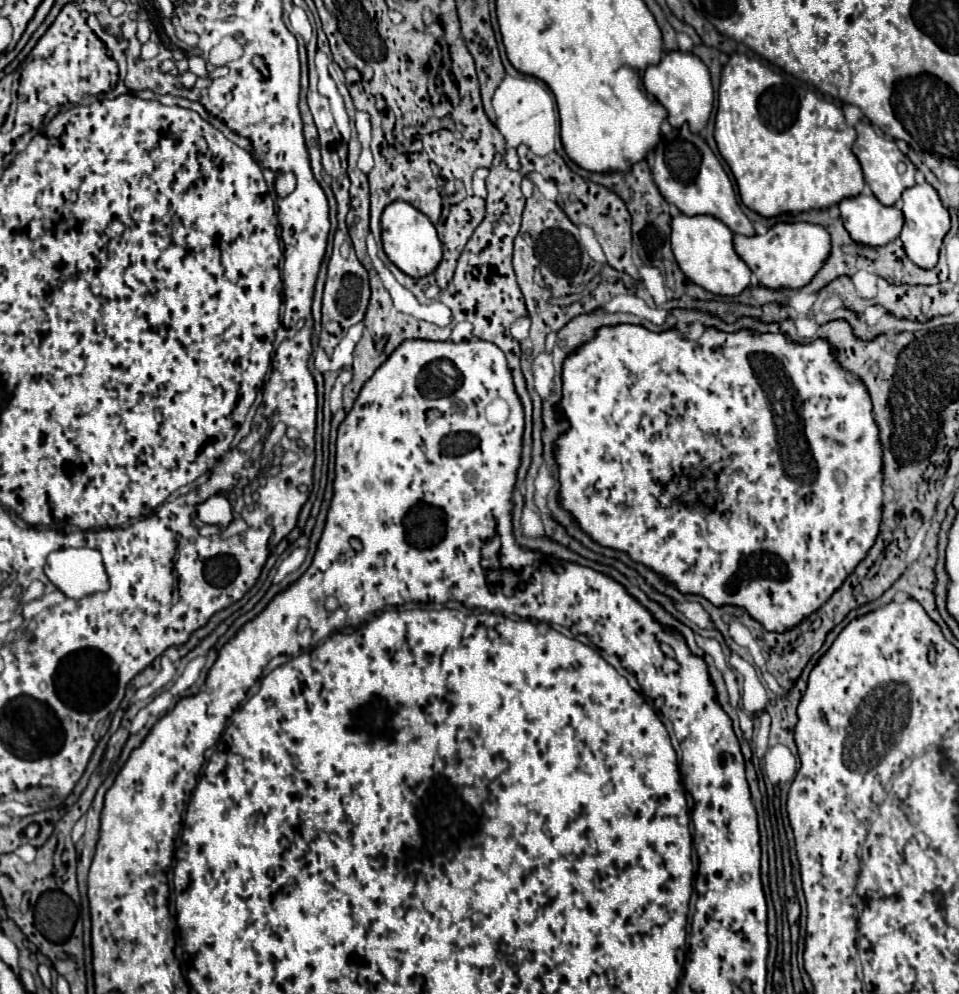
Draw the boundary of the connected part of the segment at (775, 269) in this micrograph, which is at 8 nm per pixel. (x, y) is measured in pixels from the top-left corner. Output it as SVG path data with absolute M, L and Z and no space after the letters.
M779 222L765 236L755 234L749 238L735 234L735 252L765 288L803 288L813 280L815 272L823 268L823 260L827 260L827 252L831 252L831 236L819 224Z

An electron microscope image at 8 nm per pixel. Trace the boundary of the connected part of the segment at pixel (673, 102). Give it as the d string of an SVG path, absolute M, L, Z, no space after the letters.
M667 52L657 66L649 66L643 76L645 90L653 94L669 112L669 124L681 128L687 124L691 132L701 132L713 112L713 86L707 66L691 52Z

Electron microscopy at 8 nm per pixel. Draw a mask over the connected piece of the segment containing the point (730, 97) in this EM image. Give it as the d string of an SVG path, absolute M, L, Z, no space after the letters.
M733 54L723 68L715 116L717 148L733 172L743 204L763 218L777 218L783 214L795 216L805 208L829 208L845 198L859 196L865 180L859 160L851 152L855 138L857 132L845 122L839 106L817 98L809 88L795 86L783 74L763 66L757 58Z

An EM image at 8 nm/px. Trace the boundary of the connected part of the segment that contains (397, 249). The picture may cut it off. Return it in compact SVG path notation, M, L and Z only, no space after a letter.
M397 200L393 204L389 204L383 210L381 216L381 226L383 226L383 250L387 254L387 258L407 276L413 278L421 278L431 274L441 260L441 240L437 236L435 226L431 224L431 220L427 220L427 216L423 216L423 212L419 212L417 208L413 208L411 204Z

